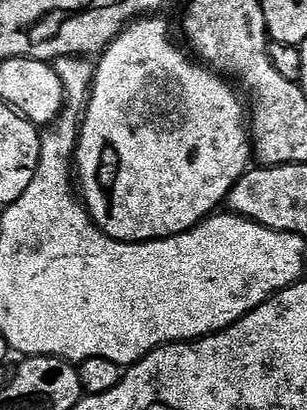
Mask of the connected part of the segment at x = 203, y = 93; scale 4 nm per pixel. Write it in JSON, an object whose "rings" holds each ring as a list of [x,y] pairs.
{"rings":[[[143,17],[133,20],[110,42],[109,47],[101,52],[94,68],[90,104],[86,107],[86,116],[82,119],[82,129],[78,133],[78,149],[72,156],[73,162],[76,164],[76,183],[80,188],[80,198],[86,205],[86,211],[105,235],[119,239],[121,243],[147,243],[153,239],[167,239],[173,235],[190,231],[202,220],[209,219],[225,204],[236,181],[240,181],[240,177],[246,174],[252,163],[248,107],[243,96],[217,71],[210,70],[209,66],[203,65],[197,58],[187,54],[185,50],[182,52],[174,44],[173,37],[170,36],[169,21],[162,18],[166,17]]]}

